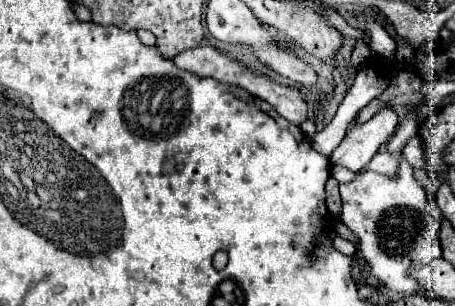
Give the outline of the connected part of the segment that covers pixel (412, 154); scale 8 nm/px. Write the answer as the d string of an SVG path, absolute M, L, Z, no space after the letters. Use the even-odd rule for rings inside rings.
M418 135L412 137L412 139L406 143L402 155L404 155L404 159L406 159L412 167L424 167L426 161L424 161L424 145L422 145L422 139L418 139Z

